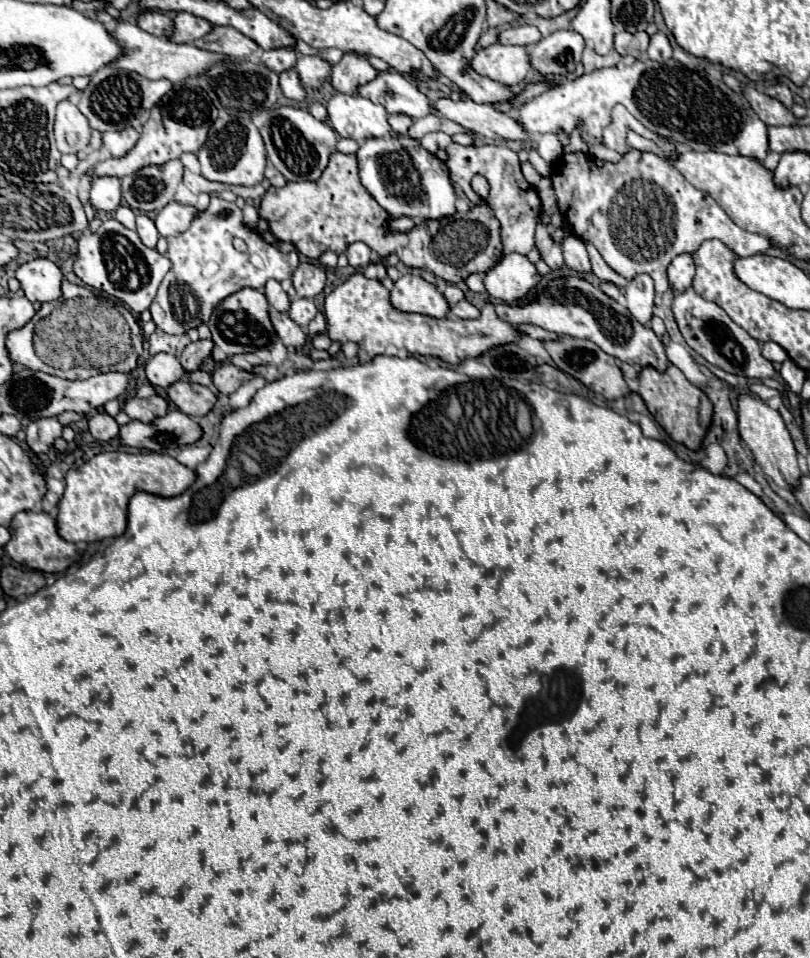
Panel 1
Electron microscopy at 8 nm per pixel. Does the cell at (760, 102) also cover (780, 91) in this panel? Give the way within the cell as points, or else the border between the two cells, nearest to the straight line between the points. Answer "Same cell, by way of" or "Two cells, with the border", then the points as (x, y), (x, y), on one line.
Two cells, with the border (764, 91), (765, 94), (768, 94), (769, 96), (772, 96), (773, 98), (780, 100), (780, 103), (783, 103), (784, 107), (791, 109)

